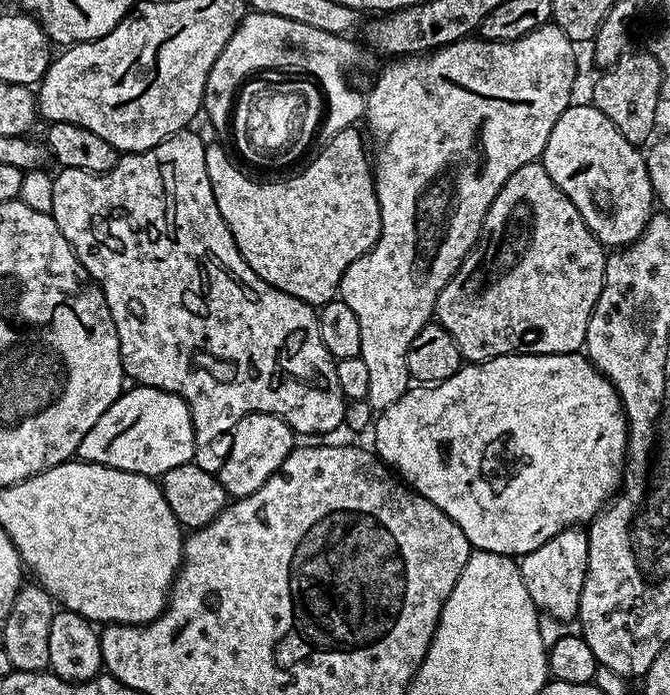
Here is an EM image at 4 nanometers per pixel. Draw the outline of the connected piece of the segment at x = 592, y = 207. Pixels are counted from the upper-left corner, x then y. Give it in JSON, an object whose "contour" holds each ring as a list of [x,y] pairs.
{"contour":[[[573,103],[554,122],[542,163],[558,190],[578,206],[578,214],[608,250],[619,250],[639,238],[654,214],[652,183],[645,153],[626,138],[591,103]]]}

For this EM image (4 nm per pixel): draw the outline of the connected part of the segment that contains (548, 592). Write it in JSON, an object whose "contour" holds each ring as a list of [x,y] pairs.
{"contour":[[[583,527],[563,528],[538,550],[526,554],[520,561],[520,577],[545,617],[575,621],[580,615],[580,595],[588,569],[588,534]]]}

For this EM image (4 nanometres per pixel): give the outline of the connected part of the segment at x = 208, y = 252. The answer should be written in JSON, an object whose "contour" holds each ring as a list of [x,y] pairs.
{"contour":[[[190,130],[175,132],[153,148],[144,152],[129,152],[121,155],[120,161],[109,172],[87,172],[73,168],[60,168],[54,176],[54,206],[50,215],[58,226],[58,230],[70,242],[74,254],[82,262],[82,266],[92,275],[93,280],[102,290],[106,302],[110,306],[110,314],[114,318],[114,326],[118,330],[120,343],[120,361],[124,367],[125,377],[129,381],[146,388],[157,388],[163,392],[175,392],[188,404],[190,418],[194,426],[193,461],[202,470],[216,474],[228,457],[228,445],[232,429],[244,416],[255,412],[274,414],[290,425],[293,433],[308,438],[324,438],[327,432],[338,429],[344,422],[345,398],[338,386],[336,361],[326,350],[322,342],[322,334],[318,330],[318,312],[315,307],[274,286],[270,286],[242,258],[218,206],[214,202],[214,190],[210,186],[210,174],[206,174],[206,145],[200,141],[198,134]]]}

